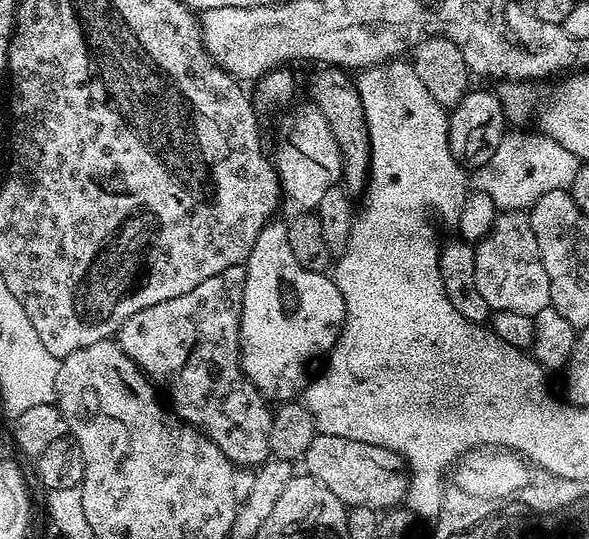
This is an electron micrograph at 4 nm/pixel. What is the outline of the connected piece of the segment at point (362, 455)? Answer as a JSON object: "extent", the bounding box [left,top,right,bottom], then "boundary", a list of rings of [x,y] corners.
{"extent":[310,439,409,511],"boundary":[[[345,439],[345,443],[351,445],[351,451],[335,451],[337,457],[331,455],[329,459],[313,459],[313,472],[310,476],[317,478],[325,487],[329,487],[329,491],[333,491],[333,495],[337,495],[337,499],[341,499],[344,506],[368,505],[370,509],[376,511],[396,508],[406,498],[408,491],[409,473],[403,458],[389,449],[357,443],[353,439]]]}

